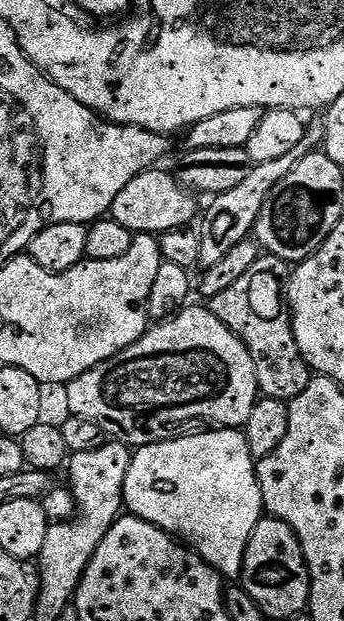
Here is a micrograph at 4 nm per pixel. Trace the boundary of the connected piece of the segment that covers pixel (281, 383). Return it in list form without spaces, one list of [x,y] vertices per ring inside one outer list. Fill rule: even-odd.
[[[265,253],[231,285],[211,301],[211,310],[227,329],[243,340],[245,348],[255,361],[257,390],[264,398],[290,400],[307,389],[311,372],[307,361],[301,358],[293,332],[293,316],[289,314],[287,291],[283,284],[291,274],[290,264],[279,257]]]

